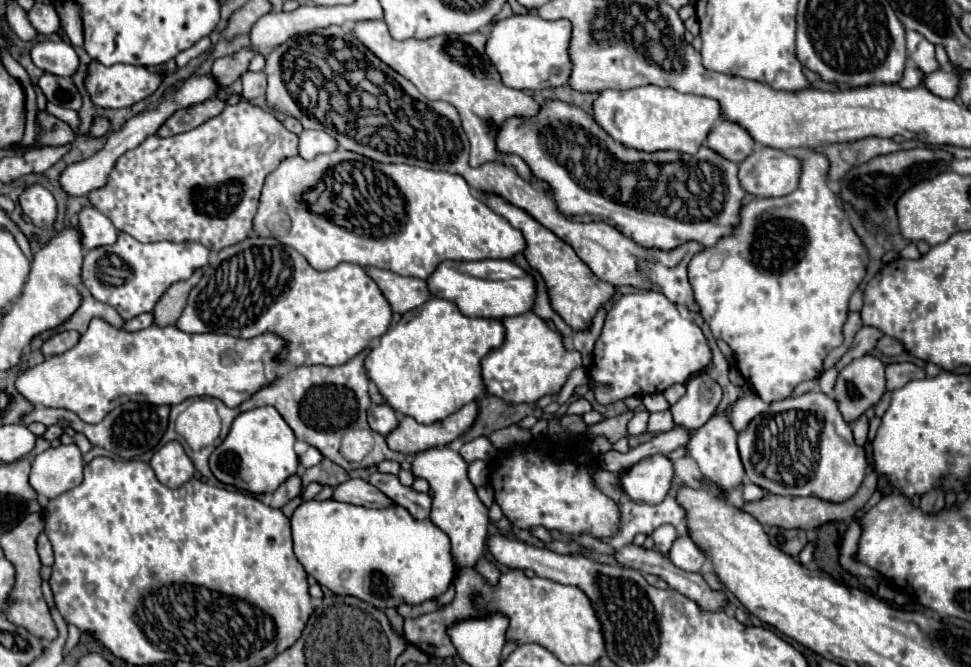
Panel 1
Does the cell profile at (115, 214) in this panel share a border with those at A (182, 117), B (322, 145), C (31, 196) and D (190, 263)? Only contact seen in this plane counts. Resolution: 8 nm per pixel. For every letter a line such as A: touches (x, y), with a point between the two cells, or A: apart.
A: touches (193, 128)
B: touches (297, 144)
C: apart
D: touches (166, 240)

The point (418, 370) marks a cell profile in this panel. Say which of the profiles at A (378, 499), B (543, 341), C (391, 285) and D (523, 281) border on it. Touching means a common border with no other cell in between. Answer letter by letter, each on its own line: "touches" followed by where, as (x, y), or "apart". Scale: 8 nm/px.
A: apart
B: touches (487, 355)
C: touches (417, 306)
D: touches (464, 313)

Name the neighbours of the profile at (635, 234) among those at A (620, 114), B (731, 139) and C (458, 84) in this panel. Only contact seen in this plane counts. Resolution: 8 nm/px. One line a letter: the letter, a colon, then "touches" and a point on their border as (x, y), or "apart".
A: touches (631, 147)
B: touches (721, 155)
C: touches (515, 154)

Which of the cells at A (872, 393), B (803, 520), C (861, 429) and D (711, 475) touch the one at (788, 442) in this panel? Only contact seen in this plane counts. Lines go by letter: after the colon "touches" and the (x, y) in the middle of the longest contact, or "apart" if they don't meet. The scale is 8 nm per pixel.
A: touches (839, 411)
B: touches (818, 497)
C: touches (853, 438)
D: touches (740, 457)

